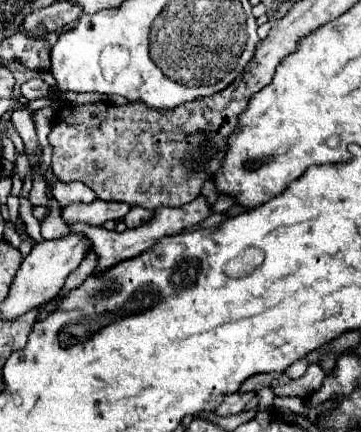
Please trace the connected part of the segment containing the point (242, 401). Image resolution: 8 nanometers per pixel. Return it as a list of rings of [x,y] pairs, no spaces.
[[[246,392],[246,394],[228,394],[226,398],[224,398],[224,402],[216,408],[216,414],[220,414],[220,416],[228,416],[228,414],[240,414],[242,410],[246,410],[246,406],[248,406],[248,402],[252,400],[252,394],[250,392]]]

